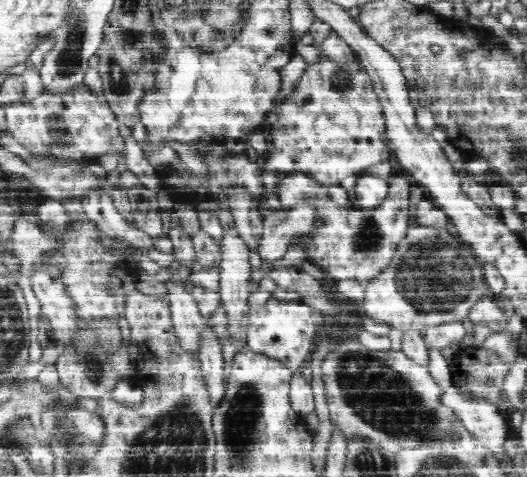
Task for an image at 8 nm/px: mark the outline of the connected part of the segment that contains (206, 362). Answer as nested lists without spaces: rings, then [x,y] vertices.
[[[210,327],[206,329],[203,345],[199,352],[199,359],[201,360],[200,375],[202,375],[203,383],[206,385],[210,405],[214,410],[224,402],[227,379],[226,374],[224,374],[226,364],[222,351],[216,337],[212,336]]]

